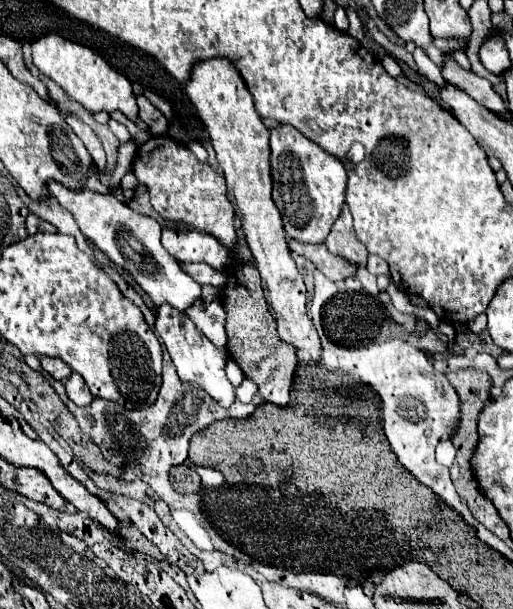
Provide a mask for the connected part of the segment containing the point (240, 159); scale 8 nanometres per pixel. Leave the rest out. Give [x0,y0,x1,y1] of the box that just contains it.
[186,58,320,360]

